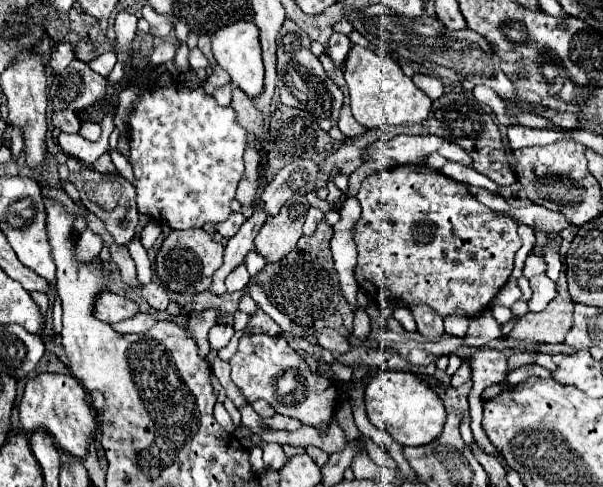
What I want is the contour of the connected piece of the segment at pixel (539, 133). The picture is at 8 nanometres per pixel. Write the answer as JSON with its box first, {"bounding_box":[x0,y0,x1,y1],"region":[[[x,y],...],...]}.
{"bounding_box":[509,125,569,149],"region":[[[513,125],[509,127],[509,145],[511,149],[521,149],[525,145],[545,145],[545,143],[555,143],[559,139],[569,139],[561,131],[551,131],[551,129],[531,129],[523,125]]]}

